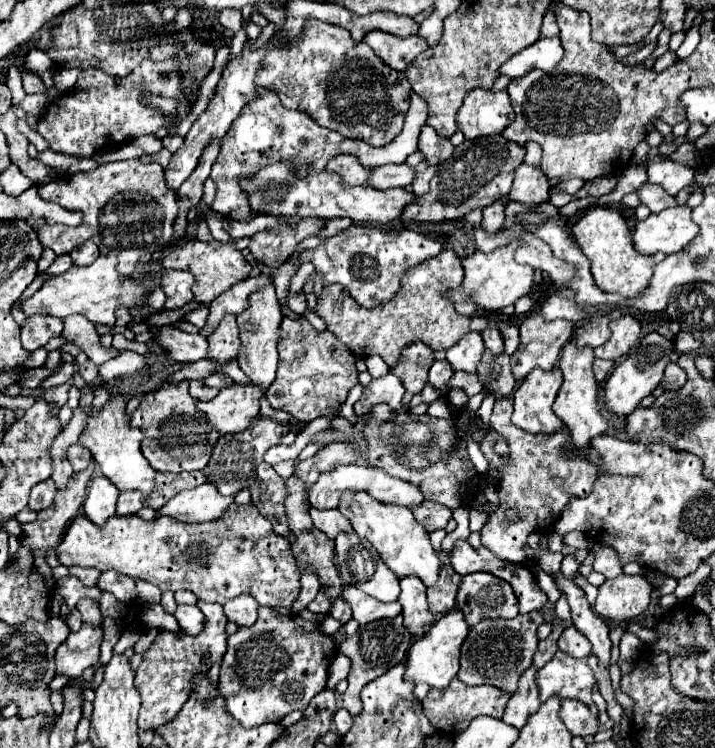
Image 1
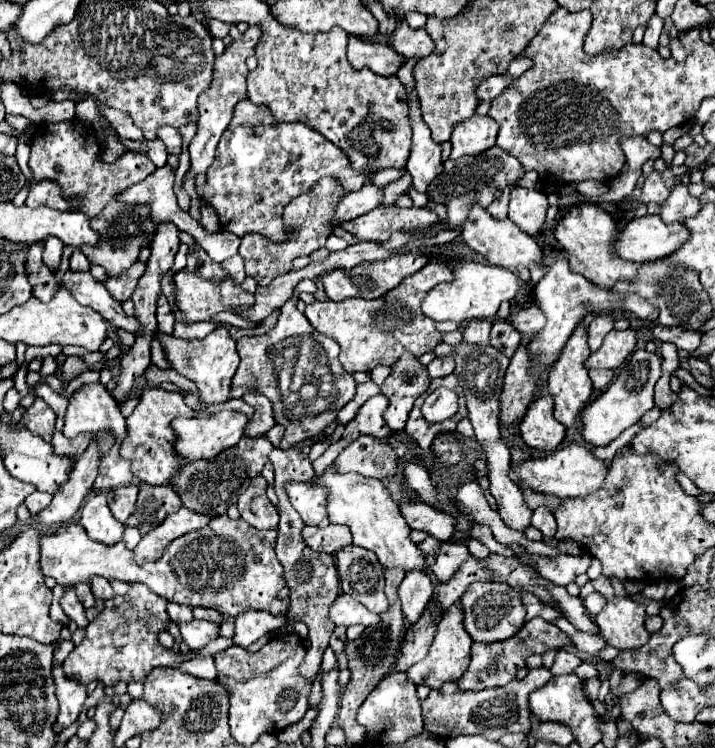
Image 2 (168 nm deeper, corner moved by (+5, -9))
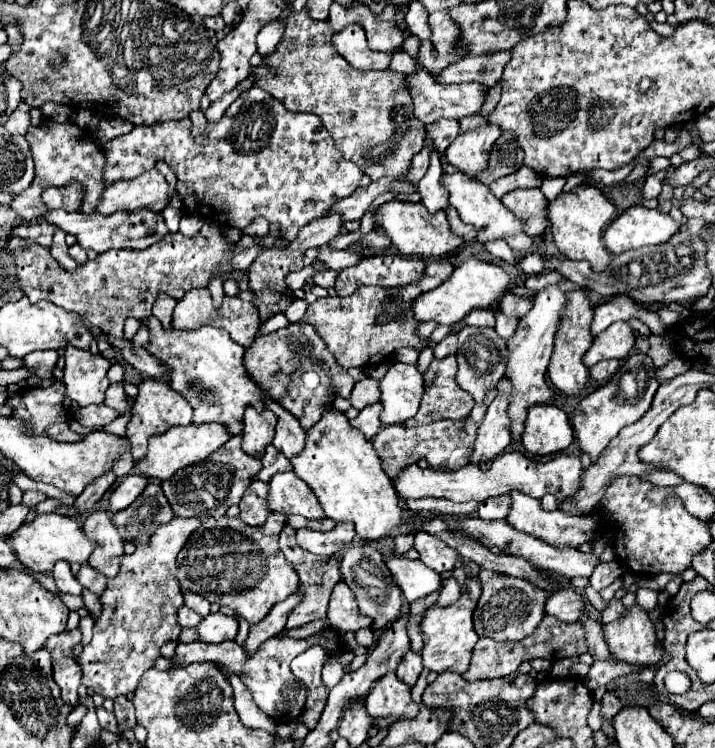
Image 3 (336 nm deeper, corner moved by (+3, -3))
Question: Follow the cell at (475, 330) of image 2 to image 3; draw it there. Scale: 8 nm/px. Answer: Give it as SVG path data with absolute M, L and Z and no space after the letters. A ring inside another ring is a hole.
M472 310L466 318L468 326L494 326L494 312L492 310Z

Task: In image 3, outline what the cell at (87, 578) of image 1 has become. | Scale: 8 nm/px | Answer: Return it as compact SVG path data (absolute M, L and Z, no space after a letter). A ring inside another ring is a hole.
M84 590L84 592L82 592L82 600L84 600L84 606L86 606L86 610L90 612L90 616L92 616L94 620L98 620L98 618L100 618L100 612L102 612L102 606L100 606L98 596L92 594L90 590Z

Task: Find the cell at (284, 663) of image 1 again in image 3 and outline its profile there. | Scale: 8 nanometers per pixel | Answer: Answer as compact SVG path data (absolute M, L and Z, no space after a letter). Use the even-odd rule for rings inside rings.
M322 630L320 634L314 634L314 638L306 640L294 640L294 638L270 638L266 640L256 654L246 656L246 652L236 644L236 642L220 642L220 644L206 644L206 642L190 642L190 644L178 644L176 654L172 658L172 668L178 666L190 666L192 662L214 662L224 666L228 672L234 672L242 678L242 682L248 686L248 690L254 696L256 706L266 712L276 724L288 724L300 718L304 712L304 702L306 702L306 690L304 686L294 678L290 670L290 662L294 656L302 654L310 646L324 646L328 654L344 650L340 646L340 632L336 630Z

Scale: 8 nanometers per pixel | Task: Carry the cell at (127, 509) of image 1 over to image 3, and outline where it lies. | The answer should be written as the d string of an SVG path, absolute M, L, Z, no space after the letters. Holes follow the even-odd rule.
M140 474L126 476L126 480L122 480L120 486L110 496L110 510L120 512L120 510L128 508L138 498L138 494L148 486L148 482L150 480L146 476L140 476Z

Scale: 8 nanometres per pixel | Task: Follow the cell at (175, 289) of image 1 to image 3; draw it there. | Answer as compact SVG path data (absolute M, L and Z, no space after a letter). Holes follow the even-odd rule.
M160 294L158 298L156 298L156 302L154 302L154 308L152 308L152 314L162 322L162 326L168 330L168 328L172 328L170 326L170 320L172 320L172 310L174 310L174 306L176 306L176 298L172 298L172 296L168 296L168 294Z

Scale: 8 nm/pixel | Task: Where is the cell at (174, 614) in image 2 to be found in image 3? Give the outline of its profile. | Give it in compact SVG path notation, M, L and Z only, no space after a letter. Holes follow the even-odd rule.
M182 606L182 608L178 610L178 624L180 624L182 628L196 628L196 626L200 624L200 620L202 620L202 616L196 614L194 610L188 610L186 606Z

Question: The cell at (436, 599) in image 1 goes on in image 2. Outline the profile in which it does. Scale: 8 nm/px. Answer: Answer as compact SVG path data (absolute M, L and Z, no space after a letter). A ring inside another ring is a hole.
M436 598L430 600L424 614L418 618L418 622L414 622L408 628L408 632L404 636L404 646L402 646L398 664L396 664L396 668L400 672L406 672L414 662L422 660L422 656L428 654L428 648L430 648L430 644L434 640L434 634L436 634L436 626L442 618L442 614L432 608L434 602L436 602Z

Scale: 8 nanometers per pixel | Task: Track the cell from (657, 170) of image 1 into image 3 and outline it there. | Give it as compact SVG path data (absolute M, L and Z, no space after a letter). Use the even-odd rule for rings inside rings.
M660 170L660 172L654 172L650 176L646 176L646 182L644 182L644 188L642 188L642 196L648 200L648 198L658 198L660 190L662 190L662 184L664 184L664 178L666 178L666 172L668 170Z

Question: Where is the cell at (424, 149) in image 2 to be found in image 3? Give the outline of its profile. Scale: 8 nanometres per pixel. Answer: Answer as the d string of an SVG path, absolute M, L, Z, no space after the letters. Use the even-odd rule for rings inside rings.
M432 152L430 168L428 168L426 176L416 184L416 188L422 196L422 204L428 210L432 210L432 214L448 208L448 190L440 184L440 178L442 178L440 158L438 158L438 152Z

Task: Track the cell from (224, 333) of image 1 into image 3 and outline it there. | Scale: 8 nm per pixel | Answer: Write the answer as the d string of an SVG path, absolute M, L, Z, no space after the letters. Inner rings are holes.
M154 316L142 320L142 324L150 332L148 346L144 348L164 362L164 366L168 366L168 384L172 390L182 394L194 410L192 424L220 422L228 426L232 436L242 434L244 410L248 406L256 410L264 408L262 390L256 386L256 382L248 382L248 374L244 374L244 348L232 342L226 330L214 326L202 326L192 332L164 330L160 320Z

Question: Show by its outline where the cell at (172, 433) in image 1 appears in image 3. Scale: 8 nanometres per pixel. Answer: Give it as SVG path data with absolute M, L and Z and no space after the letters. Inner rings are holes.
M162 378L144 380L138 386L138 396L132 406L132 418L126 426L126 438L132 444L132 448L130 448L132 458L138 462L140 458L146 456L146 442L150 436L164 434L172 426L186 426L186 424L190 424L190 420L192 420L192 408L188 406L188 402L184 398L180 398L180 394L176 394L168 386L166 380L162 380Z

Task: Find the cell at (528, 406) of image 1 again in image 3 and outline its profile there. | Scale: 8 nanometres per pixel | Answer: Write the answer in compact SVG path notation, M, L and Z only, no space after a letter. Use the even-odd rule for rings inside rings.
M532 406L528 410L522 444L532 456L548 456L566 450L574 442L568 416L556 406Z

